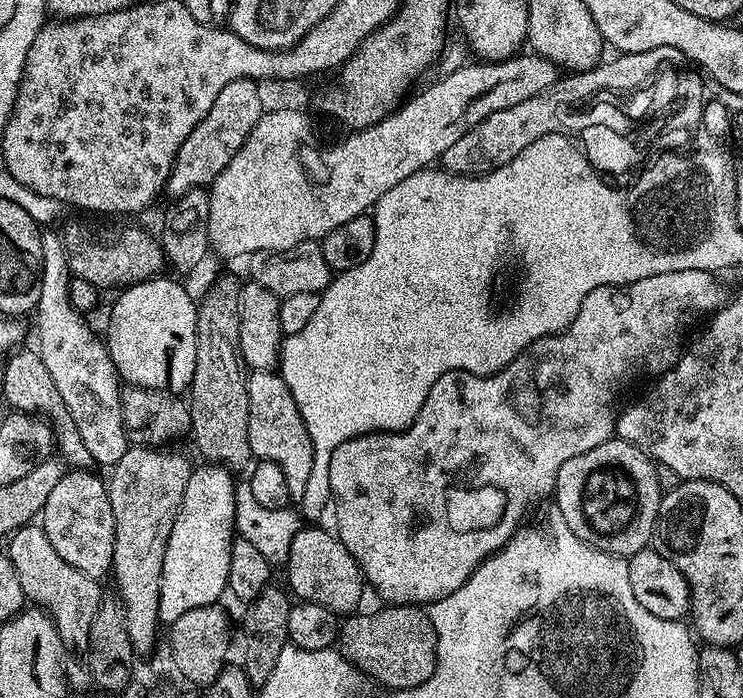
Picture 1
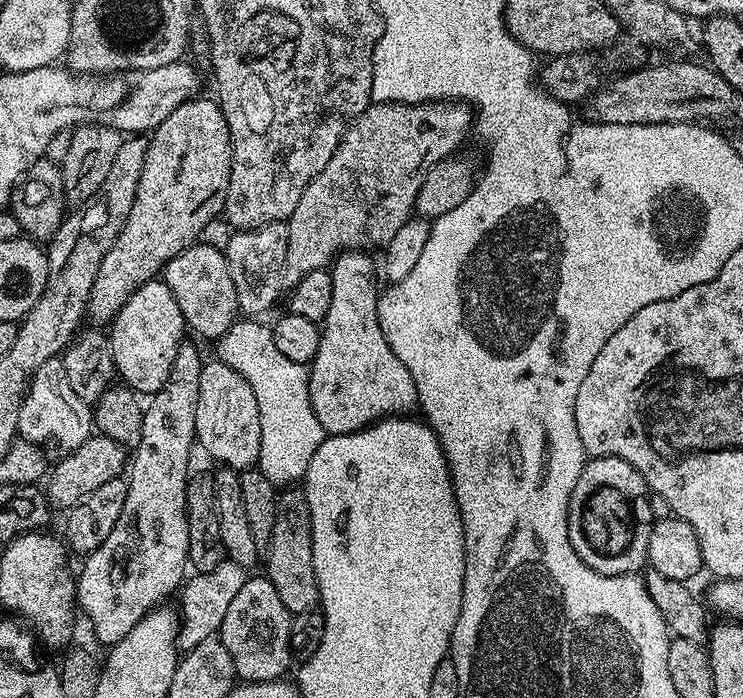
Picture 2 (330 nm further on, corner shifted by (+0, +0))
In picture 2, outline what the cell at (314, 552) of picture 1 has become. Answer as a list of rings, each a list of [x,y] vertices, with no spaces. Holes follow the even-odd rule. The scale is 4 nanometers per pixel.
[[[288,486],[277,495],[277,516],[273,533],[266,547],[268,554],[268,581],[278,590],[282,606],[293,614],[311,612],[319,605],[318,578],[314,574],[314,546],[312,545],[312,515],[306,502],[303,487]]]

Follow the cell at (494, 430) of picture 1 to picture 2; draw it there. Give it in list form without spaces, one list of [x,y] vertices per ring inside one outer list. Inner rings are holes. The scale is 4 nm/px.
[[[364,250],[342,252],[330,265],[330,310],[326,310],[326,318],[322,321],[318,354],[308,368],[310,406],[314,410],[314,418],[322,422],[322,430],[328,436],[345,436],[389,416],[408,416],[417,411],[420,402],[410,370],[398,362],[398,354],[390,350],[390,342],[386,342],[386,334],[382,334],[378,318],[380,301],[376,292],[378,264],[368,256],[371,255]]]

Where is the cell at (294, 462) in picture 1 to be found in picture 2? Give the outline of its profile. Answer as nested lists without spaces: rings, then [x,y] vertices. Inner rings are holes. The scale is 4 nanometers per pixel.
[[[218,358],[209,359],[198,385],[196,438],[217,461],[217,465],[237,470],[255,469],[260,459],[262,426],[258,422],[258,398],[244,378]]]

